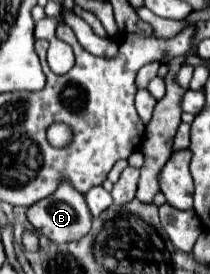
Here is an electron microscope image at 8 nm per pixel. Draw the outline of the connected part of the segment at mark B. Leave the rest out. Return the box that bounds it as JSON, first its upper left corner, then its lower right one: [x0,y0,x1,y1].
[26,184,92,244]

